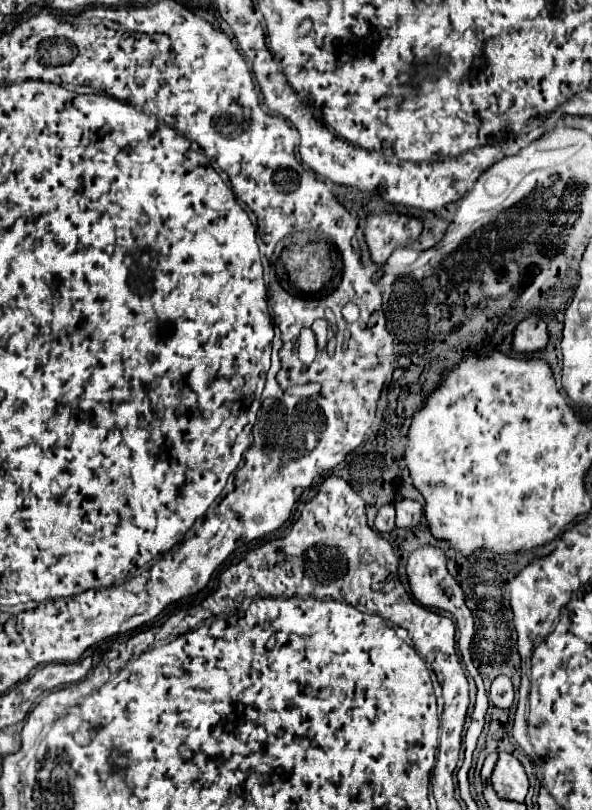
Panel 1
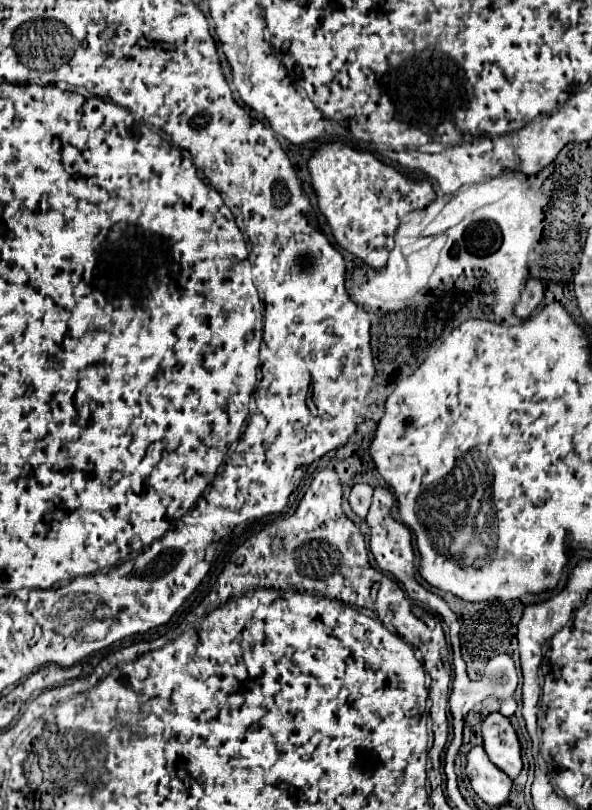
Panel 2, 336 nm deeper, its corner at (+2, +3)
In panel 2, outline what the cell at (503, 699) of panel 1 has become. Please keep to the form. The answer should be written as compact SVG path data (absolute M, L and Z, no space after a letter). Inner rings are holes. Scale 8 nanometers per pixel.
M490 713L482 723L482 737L492 763L496 763L496 767L500 767L508 777L516 779L522 771L522 747L510 719L500 713Z

